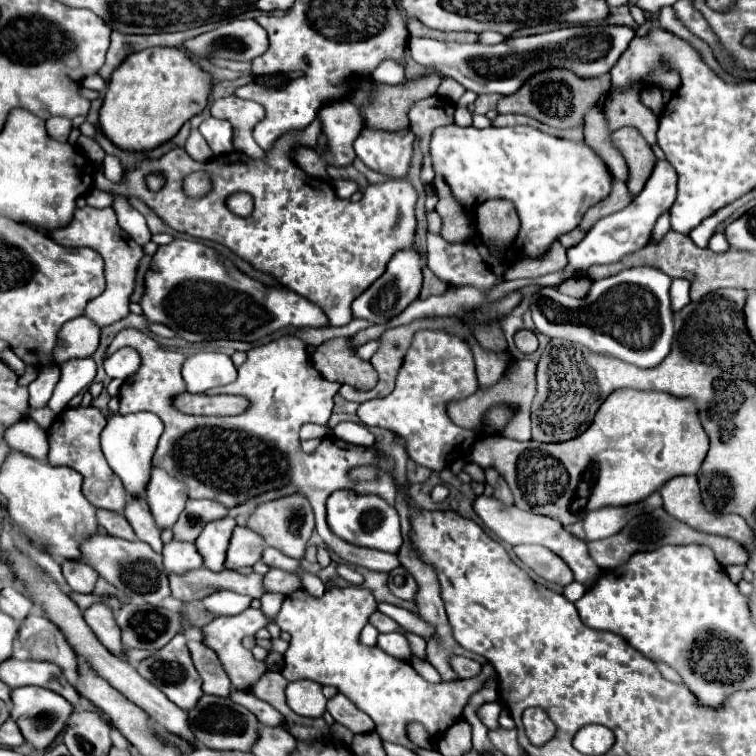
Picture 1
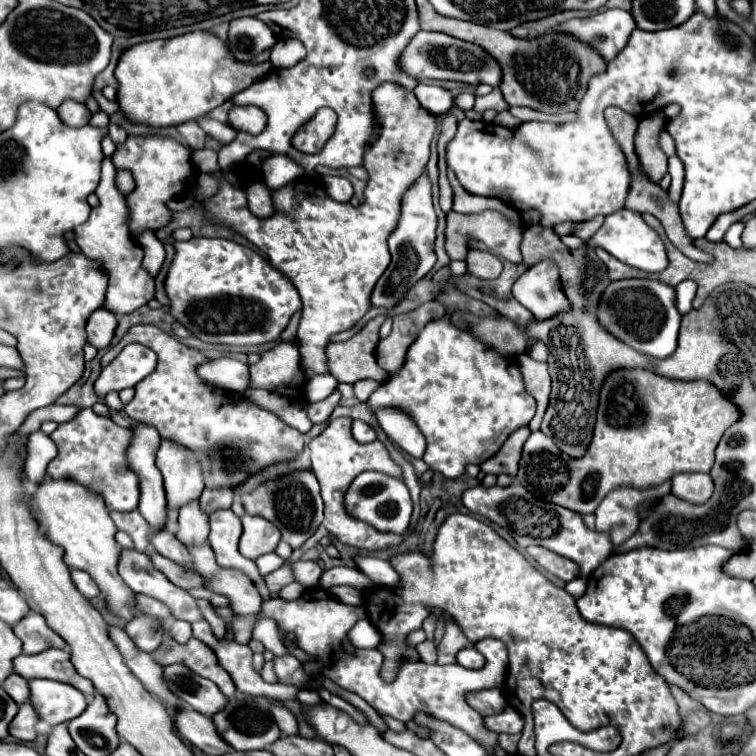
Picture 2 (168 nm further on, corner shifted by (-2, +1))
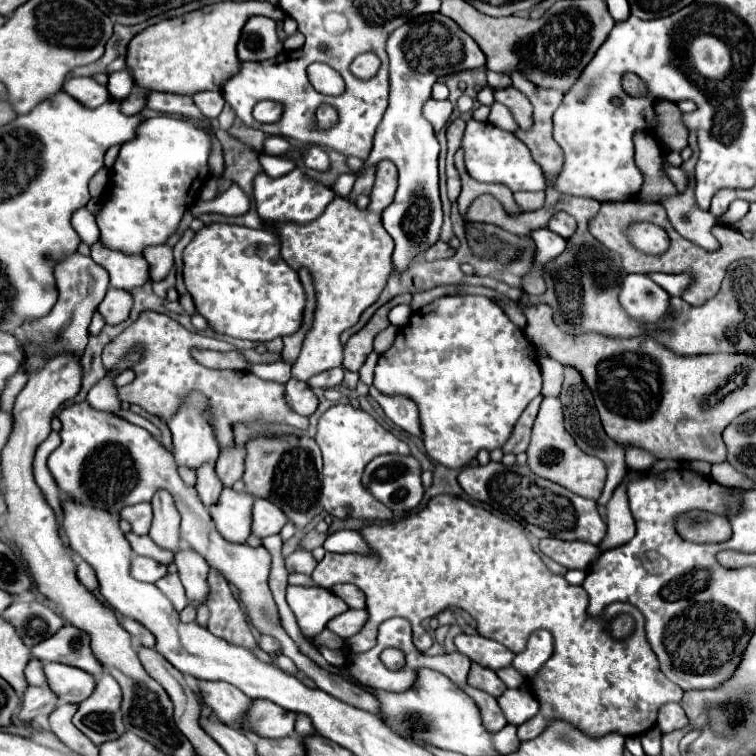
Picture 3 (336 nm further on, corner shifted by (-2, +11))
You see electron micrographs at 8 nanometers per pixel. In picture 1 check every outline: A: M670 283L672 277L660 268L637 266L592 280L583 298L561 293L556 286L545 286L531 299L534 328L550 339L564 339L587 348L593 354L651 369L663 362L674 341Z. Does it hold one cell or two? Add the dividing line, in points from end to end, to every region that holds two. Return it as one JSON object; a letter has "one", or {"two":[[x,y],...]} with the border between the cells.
{"A":"one"}

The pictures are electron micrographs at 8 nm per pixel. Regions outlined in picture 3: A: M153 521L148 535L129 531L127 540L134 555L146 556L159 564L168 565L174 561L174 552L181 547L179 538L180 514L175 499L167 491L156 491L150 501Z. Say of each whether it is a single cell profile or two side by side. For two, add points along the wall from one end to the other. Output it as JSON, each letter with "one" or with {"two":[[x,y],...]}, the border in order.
{"A":{"two":[[148,534],[156,543],[173,553]]}}

